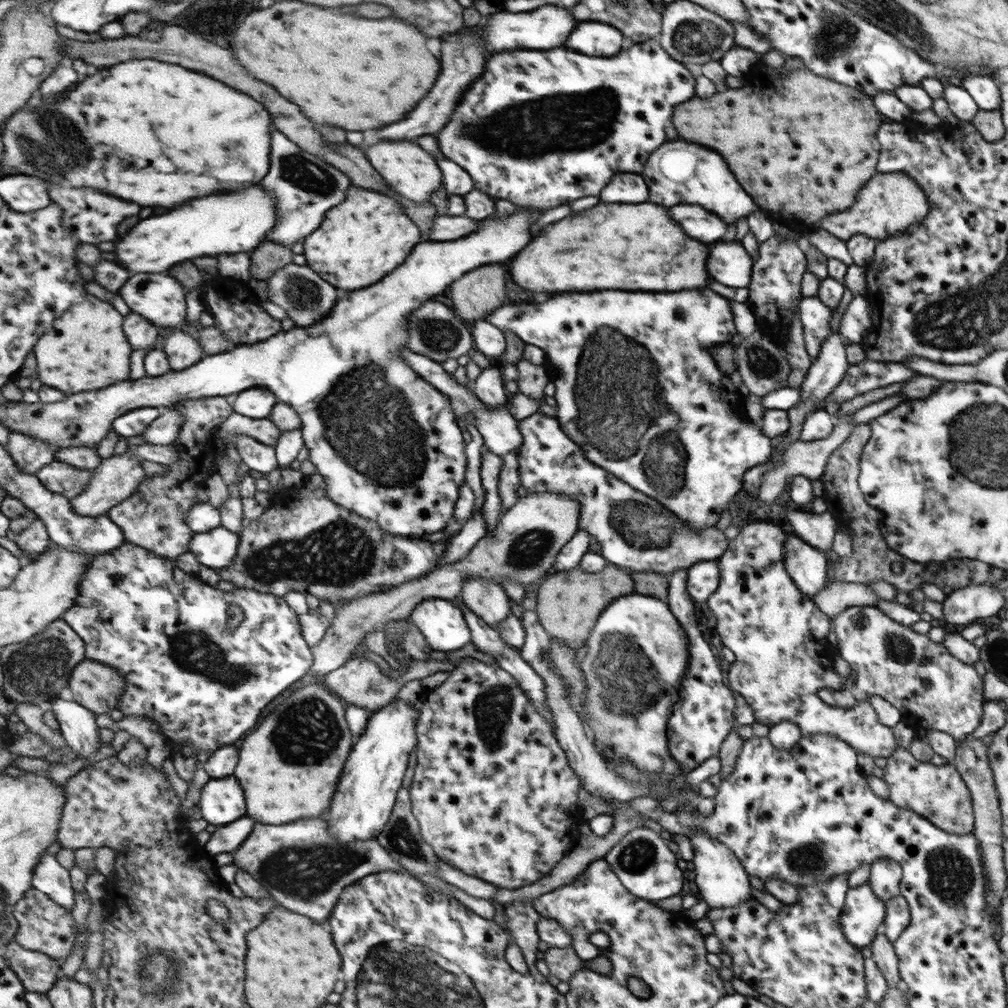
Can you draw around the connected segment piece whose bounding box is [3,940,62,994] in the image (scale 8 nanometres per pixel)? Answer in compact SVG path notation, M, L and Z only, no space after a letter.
M15 940L7 944L3 954L27 991L47 994L62 974L61 967L53 957L45 952L25 949Z

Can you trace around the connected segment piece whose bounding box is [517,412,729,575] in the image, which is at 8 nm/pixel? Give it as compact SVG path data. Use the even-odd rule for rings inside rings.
M536 412L518 420L518 432L523 440L517 451L519 484L527 493L550 492L575 499L580 504L578 530L585 530L599 544L600 555L608 564L628 572L648 570L669 575L700 560L717 560L729 547L723 532L714 526L695 534L658 501L589 462L579 446L559 429L555 418Z

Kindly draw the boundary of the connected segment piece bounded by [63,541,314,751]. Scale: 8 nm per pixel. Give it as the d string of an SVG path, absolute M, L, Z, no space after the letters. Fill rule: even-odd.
M128 541L114 551L107 554L101 553L93 557L92 563L88 566L88 571L80 583L80 597L67 614L63 615L63 619L86 641L86 658L102 661L103 664L109 664L113 668L117 668L119 672L123 672L123 677L127 681L126 694L123 696L121 703L118 704L118 710L123 715L152 718L162 726L164 735L168 736L169 745L172 746L175 742L177 744L189 743L196 751L216 751L227 745L240 744L241 740L259 724L261 710L265 710L267 704L271 704L287 688L291 688L295 682L299 682L314 666L313 649L307 646L307 642L303 638L299 616L285 602L285 598L242 588L225 592L225 590L214 588L202 582L196 574L181 570L175 559L159 556L151 552L150 549L139 547ZM232 604L238 604L246 612L246 619L234 630L230 630L228 623L230 619L229 607Z

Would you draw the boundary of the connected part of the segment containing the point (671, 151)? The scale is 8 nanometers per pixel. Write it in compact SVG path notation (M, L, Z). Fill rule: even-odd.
M683 139L667 142L655 152L655 156L651 156L651 160L647 160L647 172L641 172L641 178L649 190L649 202L663 204L665 208L681 202L697 204L707 208L707 212L715 212L715 216L733 227L737 218L747 218L759 210L739 186L720 154L689 142L683 142Z

